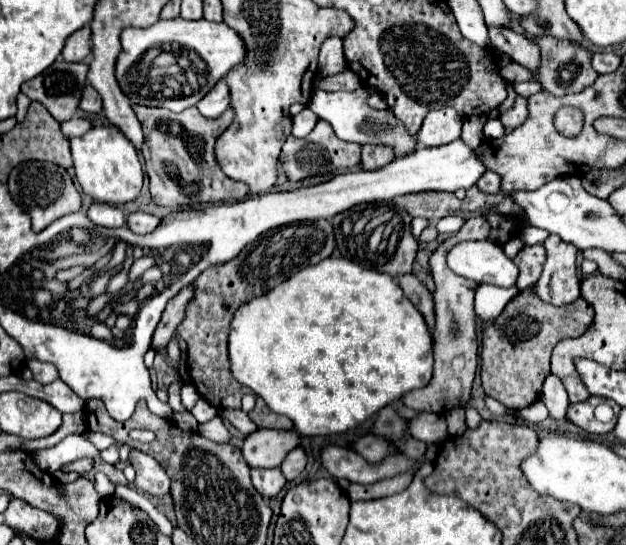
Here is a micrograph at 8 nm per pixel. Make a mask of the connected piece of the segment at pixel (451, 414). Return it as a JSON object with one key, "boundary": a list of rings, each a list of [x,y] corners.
{"boundary":[[[463,407],[447,411],[445,419],[447,419],[447,425],[449,425],[449,435],[461,435],[467,429],[465,427],[465,409]]]}

